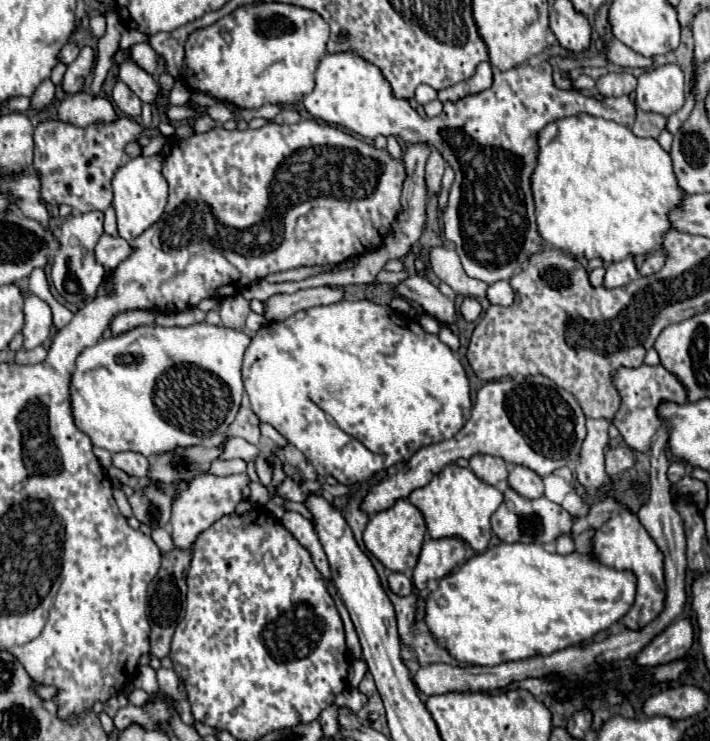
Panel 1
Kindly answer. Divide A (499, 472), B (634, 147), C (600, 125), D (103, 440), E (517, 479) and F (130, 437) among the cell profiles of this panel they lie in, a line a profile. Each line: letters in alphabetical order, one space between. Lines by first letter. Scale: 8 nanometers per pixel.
A
B C
D F
E

